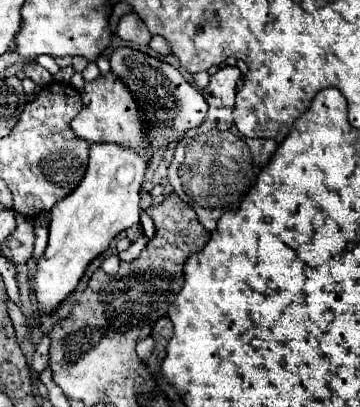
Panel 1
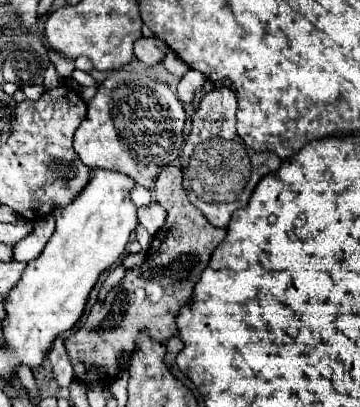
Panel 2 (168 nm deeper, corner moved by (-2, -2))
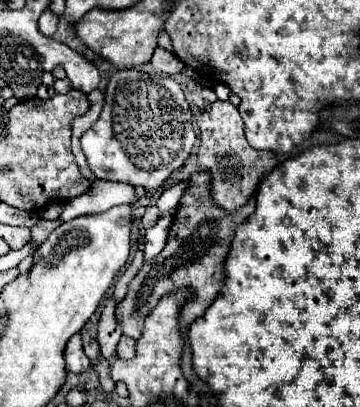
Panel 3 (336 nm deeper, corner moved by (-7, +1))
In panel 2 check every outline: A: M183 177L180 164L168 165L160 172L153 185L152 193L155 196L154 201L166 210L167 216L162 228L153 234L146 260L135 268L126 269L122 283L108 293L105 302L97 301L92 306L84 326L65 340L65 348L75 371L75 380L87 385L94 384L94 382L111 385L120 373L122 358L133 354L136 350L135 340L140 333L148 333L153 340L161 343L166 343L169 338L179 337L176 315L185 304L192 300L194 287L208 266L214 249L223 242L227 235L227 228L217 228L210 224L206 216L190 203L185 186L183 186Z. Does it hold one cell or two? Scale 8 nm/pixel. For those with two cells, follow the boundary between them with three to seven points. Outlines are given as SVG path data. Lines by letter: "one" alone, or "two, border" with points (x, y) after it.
A: one

